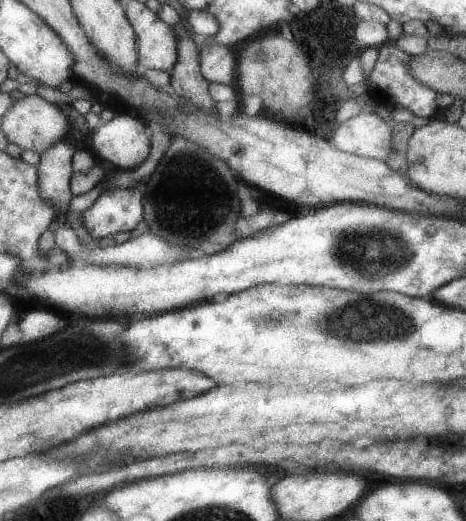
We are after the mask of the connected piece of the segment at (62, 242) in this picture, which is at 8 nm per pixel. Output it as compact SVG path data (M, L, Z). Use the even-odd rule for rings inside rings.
M59 226L54 234L55 246L65 250L65 256L67 258L67 265L73 266L73 264L99 264L99 266L157 266L157 264L163 264L163 262L177 262L177 260L185 260L192 258L193 253L188 251L187 248L179 248L179 246L173 246L165 240L159 240L155 234L151 234L149 229L145 230L141 236L137 238L130 238L128 241L122 244L117 244L111 247L104 248L89 248L89 246L83 246L77 239L77 235L67 226Z

